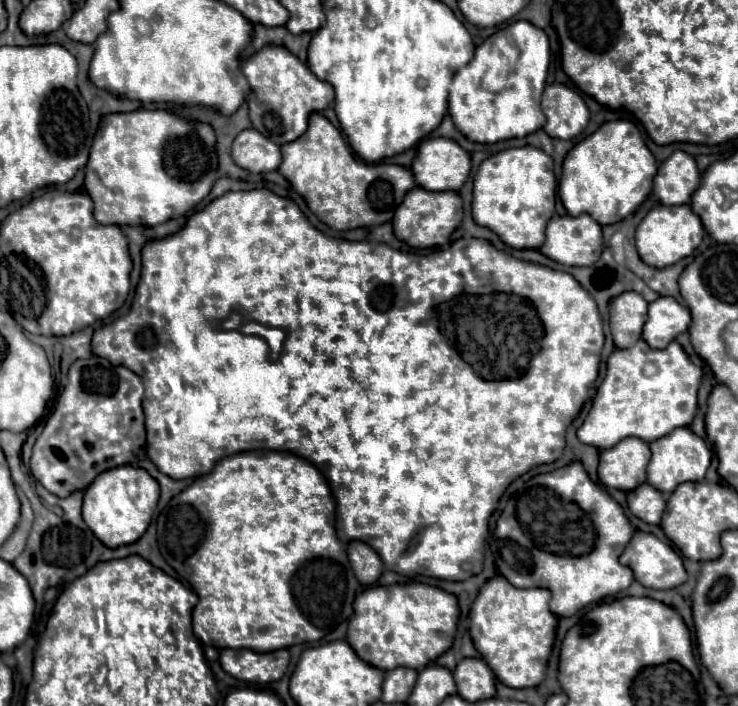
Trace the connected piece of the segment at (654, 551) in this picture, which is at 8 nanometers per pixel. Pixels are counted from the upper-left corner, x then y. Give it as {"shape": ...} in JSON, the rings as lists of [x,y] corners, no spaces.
{"shape":[[[638,531],[620,555],[620,563],[630,567],[636,581],[650,589],[674,589],[686,581],[680,555],[650,533]]]}

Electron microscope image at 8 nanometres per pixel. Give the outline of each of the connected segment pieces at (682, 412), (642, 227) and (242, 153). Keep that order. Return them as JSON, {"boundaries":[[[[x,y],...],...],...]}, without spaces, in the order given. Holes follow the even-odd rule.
{"boundaries":[[[[642,339],[630,349],[616,349],[610,355],[606,377],[596,391],[592,409],[590,409],[588,417],[584,419],[584,425],[578,429],[578,439],[584,445],[592,445],[596,449],[610,449],[624,437],[638,437],[642,441],[652,443],[652,441],[672,433],[672,429],[688,427],[696,415],[696,407],[698,407],[696,393],[700,387],[700,379],[702,379],[702,369],[688,359],[688,355],[682,351],[682,347],[676,341],[672,341],[662,351],[648,347]],[[648,365],[654,365],[656,373],[646,373]]],[[[658,205],[640,221],[636,229],[636,249],[642,261],[648,261],[648,265],[656,265],[656,269],[664,269],[664,265],[674,265],[676,261],[692,255],[694,249],[702,243],[702,237],[704,237],[702,221],[698,215],[692,213],[690,205],[678,207]]],[[[246,129],[234,139],[232,159],[250,173],[268,173],[280,167],[280,147],[256,129]]]]}

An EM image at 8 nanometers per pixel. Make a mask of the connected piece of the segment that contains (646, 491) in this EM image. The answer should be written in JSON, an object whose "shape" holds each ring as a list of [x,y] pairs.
{"shape":[[[642,483],[634,491],[628,493],[628,509],[650,525],[660,525],[662,513],[666,509],[666,499],[660,491],[652,489],[652,485]]]}

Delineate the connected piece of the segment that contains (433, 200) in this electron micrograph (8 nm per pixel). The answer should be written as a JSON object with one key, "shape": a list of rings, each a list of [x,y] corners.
{"shape":[[[414,187],[406,193],[404,201],[396,209],[396,215],[392,219],[394,235],[416,249],[426,249],[434,245],[444,245],[450,241],[450,235],[456,231],[456,227],[462,221],[462,199],[454,191],[444,193],[428,193],[426,189]]]}

